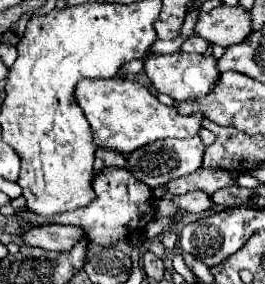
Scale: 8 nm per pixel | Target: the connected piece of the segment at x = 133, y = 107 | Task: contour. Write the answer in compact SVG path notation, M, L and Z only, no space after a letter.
M109 78L109 80L81 80L75 88L77 104L81 106L85 118L93 130L93 142L99 148L117 150L121 154L131 154L133 150L161 140L161 138L193 138L201 130L203 114L181 116L175 106L161 104L143 84L129 78Z

